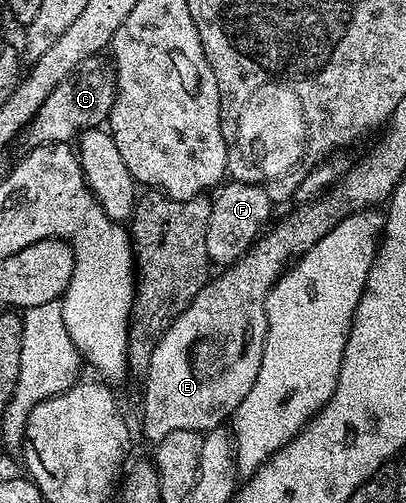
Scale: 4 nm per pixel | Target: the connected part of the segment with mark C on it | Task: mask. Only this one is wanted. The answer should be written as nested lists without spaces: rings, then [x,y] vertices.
[[[100,57],[89,58],[78,66],[76,73],[52,90],[51,96],[47,96],[39,112],[19,135],[19,142],[25,145],[26,151],[36,146],[68,143],[82,130],[96,129],[108,121],[116,98],[116,75],[102,60]]]

